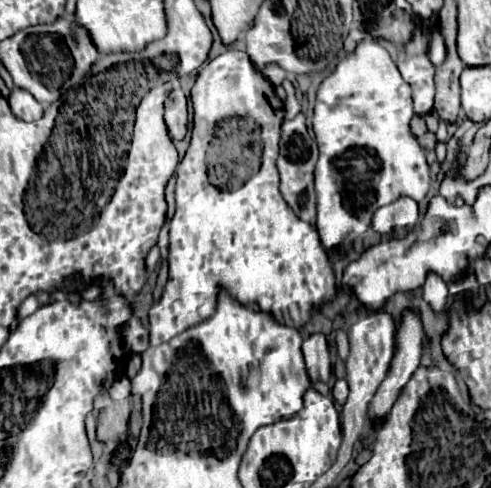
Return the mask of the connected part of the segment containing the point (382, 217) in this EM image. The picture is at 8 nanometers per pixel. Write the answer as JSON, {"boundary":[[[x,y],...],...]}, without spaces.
{"boundary":[[[400,197],[398,201],[380,207],[374,213],[372,219],[372,229],[378,233],[390,233],[392,229],[402,229],[410,227],[418,221],[418,205],[410,197]]]}

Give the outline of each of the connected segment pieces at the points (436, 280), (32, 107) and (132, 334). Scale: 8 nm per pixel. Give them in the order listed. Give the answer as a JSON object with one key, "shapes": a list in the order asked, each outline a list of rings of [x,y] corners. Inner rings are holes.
{"shapes":[[[[430,273],[426,277],[426,283],[424,283],[422,291],[424,291],[424,295],[422,295],[424,301],[428,301],[434,311],[444,309],[446,299],[448,299],[448,285],[442,281],[442,277],[438,277],[436,273]]],[[[14,89],[8,99],[14,115],[22,121],[36,121],[42,117],[42,105],[26,91],[26,89]]],[[[130,317],[126,327],[122,327],[122,343],[132,353],[142,353],[148,349],[148,329],[138,317]]]]}

